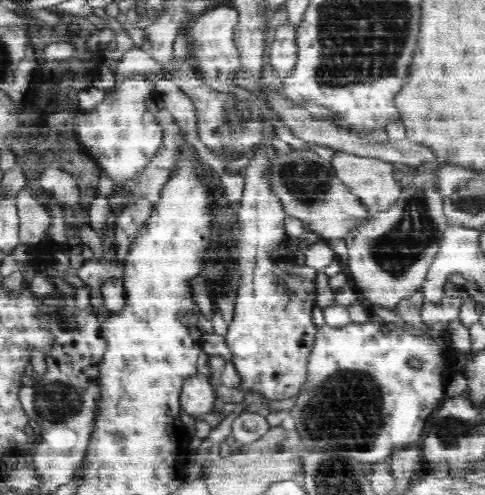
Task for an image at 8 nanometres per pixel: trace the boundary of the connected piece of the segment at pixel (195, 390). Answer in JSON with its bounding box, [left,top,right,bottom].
[180,374,217,418]

